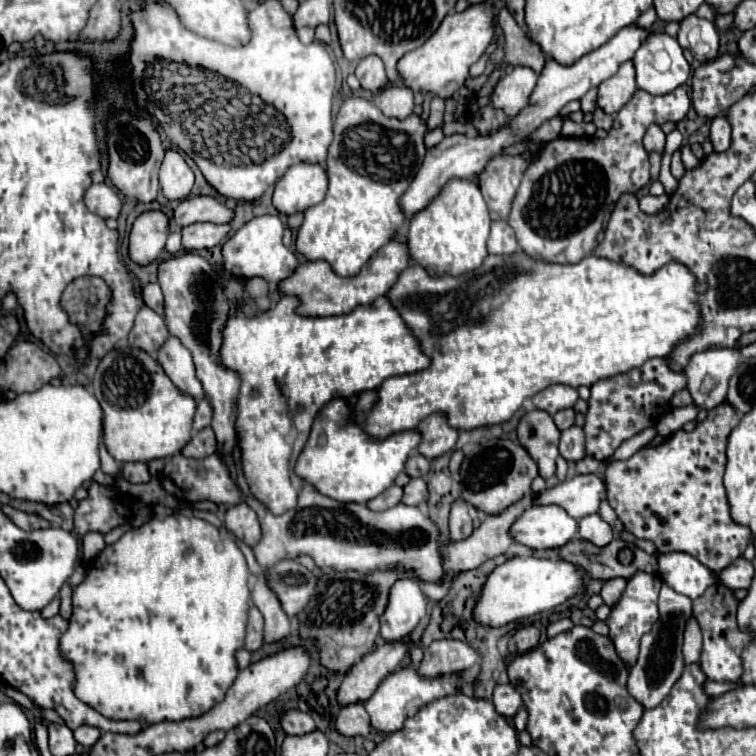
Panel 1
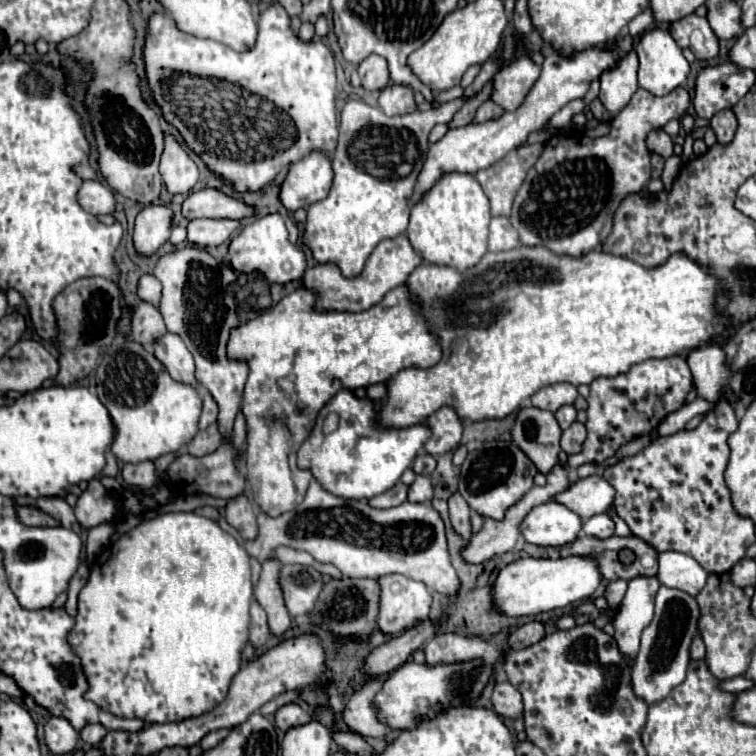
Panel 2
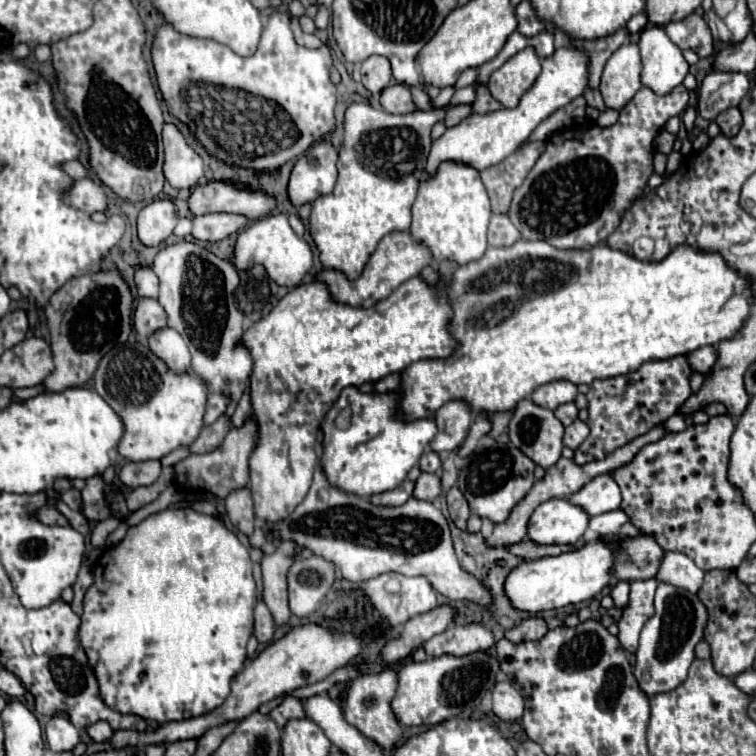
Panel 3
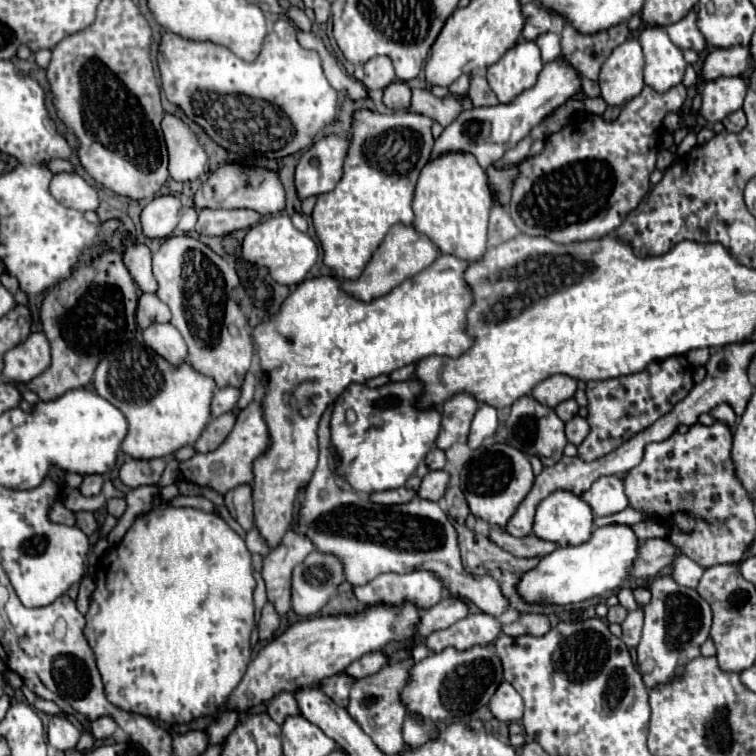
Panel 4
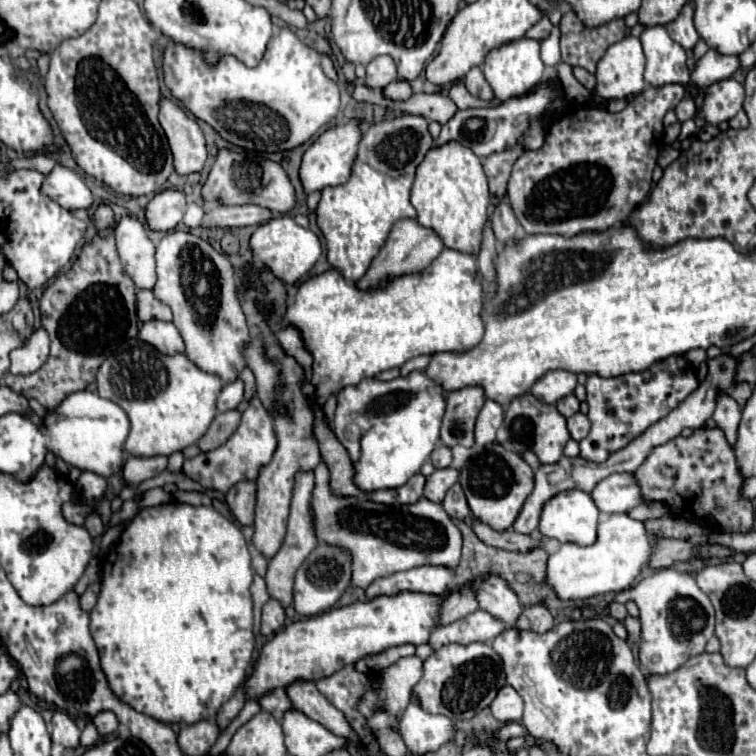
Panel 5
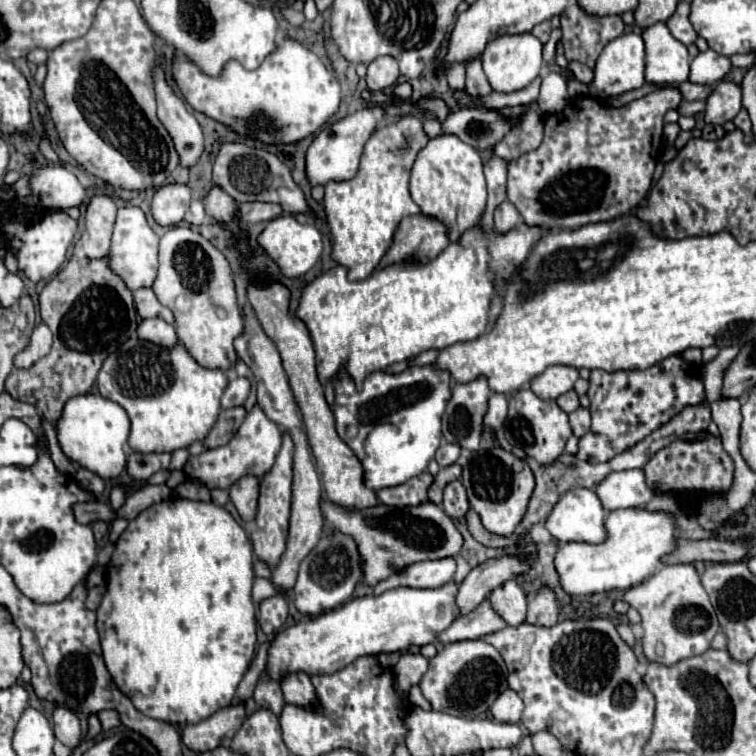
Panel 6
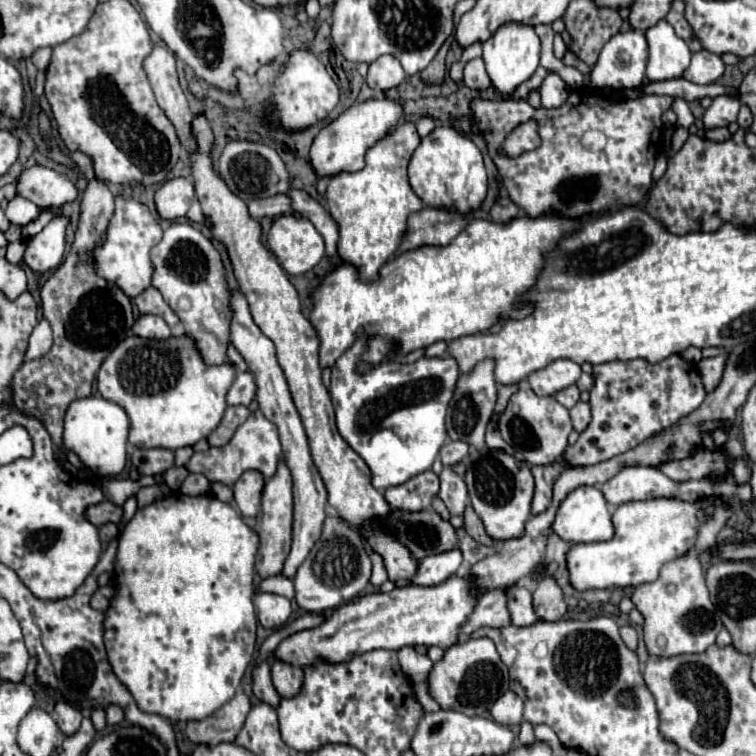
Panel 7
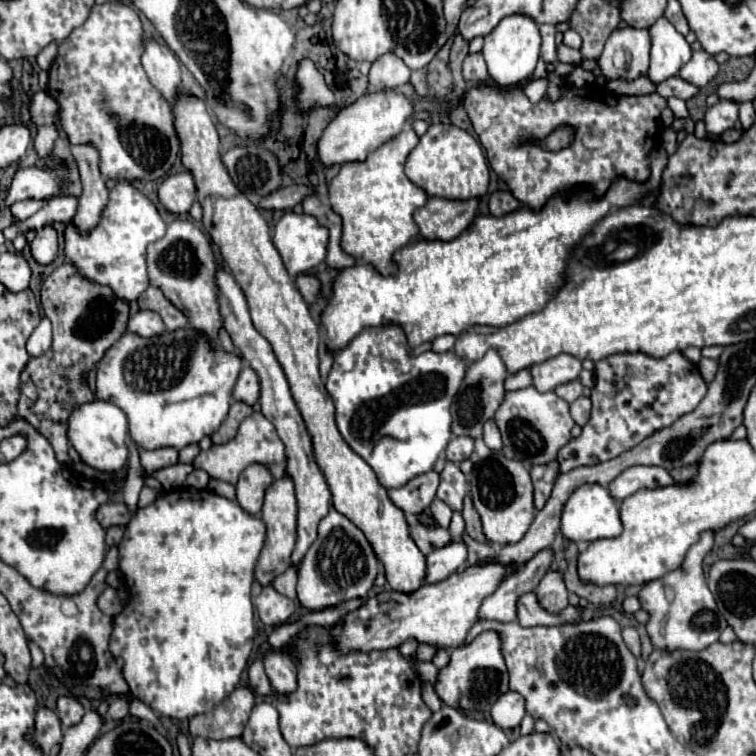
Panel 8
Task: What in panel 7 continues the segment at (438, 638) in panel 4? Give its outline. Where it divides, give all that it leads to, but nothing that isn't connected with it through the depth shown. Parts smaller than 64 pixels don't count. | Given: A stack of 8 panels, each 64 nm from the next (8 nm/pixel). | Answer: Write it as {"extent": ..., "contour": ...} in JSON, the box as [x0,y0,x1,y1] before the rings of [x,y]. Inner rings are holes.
{"extent":[460,588,510,636],"contour":[[[494,588],[490,592],[484,592],[472,612],[472,616],[462,626],[460,634],[468,636],[474,630],[482,626],[508,626],[510,624],[510,612],[508,612],[508,596],[506,588]]]}

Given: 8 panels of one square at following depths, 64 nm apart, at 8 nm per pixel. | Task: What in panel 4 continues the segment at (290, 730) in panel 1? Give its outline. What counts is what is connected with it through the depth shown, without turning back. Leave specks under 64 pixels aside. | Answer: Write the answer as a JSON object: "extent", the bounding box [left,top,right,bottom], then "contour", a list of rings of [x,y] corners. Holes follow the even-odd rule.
{"extent":[266,692,300,724],"contour":[[[280,692],[278,696],[274,696],[272,700],[266,702],[268,706],[268,714],[274,722],[282,724],[286,716],[294,716],[294,714],[300,714],[298,710],[298,704],[296,704],[296,698],[292,692]]]}

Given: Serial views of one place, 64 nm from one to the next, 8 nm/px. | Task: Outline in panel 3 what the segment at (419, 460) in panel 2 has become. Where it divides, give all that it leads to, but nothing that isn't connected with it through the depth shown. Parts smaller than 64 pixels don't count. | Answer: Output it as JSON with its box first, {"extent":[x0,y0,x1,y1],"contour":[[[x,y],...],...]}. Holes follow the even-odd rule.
{"extent":[420,450,442,472],"contour":[[[426,450],[422,454],[422,458],[420,458],[420,468],[422,468],[422,472],[436,472],[436,470],[440,472],[442,470],[442,462],[440,462],[440,458],[438,458],[436,452]]]}

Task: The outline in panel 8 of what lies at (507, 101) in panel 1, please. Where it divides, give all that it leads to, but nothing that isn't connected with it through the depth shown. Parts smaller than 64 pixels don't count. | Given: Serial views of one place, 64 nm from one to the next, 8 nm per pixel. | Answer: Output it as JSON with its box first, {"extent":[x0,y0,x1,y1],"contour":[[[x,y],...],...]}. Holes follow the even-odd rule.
{"extent":[482,14,540,86],"contour":[[[524,14],[506,16],[486,38],[482,48],[484,60],[488,64],[488,74],[498,86],[514,86],[526,80],[540,58],[540,32],[538,24]]]}

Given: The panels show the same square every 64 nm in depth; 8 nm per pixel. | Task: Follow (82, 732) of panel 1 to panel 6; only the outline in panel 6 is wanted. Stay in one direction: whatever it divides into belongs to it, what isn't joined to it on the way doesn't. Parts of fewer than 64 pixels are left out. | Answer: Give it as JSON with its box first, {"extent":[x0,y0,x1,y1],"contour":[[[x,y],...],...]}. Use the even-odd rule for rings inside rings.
{"extent":[98,710,120,730],"contour":[[[102,710],[102,712],[98,712],[98,718],[100,718],[104,730],[112,730],[112,728],[120,726],[120,716],[114,710]]]}

